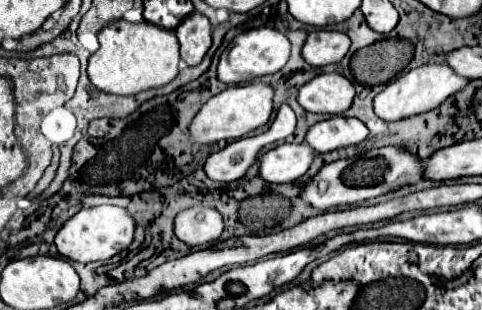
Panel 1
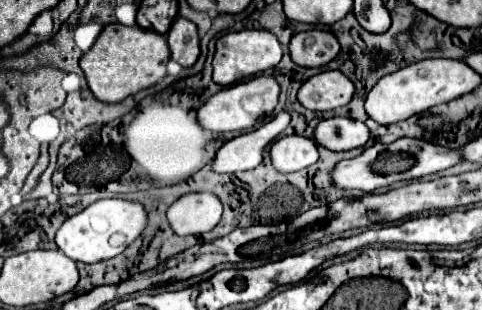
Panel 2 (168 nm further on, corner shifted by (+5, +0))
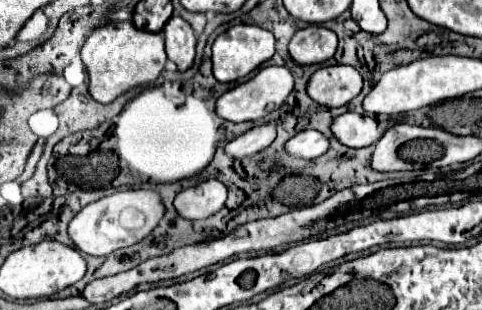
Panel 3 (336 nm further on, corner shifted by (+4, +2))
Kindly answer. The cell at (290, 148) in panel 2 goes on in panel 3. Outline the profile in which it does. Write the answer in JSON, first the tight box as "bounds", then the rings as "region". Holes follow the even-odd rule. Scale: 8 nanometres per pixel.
{"bounds":[285,129,329,159],"region":[[[313,129],[301,131],[285,143],[285,151],[291,157],[299,157],[299,159],[317,159],[327,149],[329,149],[327,137],[323,137],[319,131],[313,131]]]}

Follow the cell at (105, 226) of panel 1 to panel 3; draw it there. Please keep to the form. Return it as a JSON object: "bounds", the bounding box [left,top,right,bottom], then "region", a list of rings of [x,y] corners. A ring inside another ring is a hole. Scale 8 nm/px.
{"bounds":[69,189,165,257],"region":[[[147,189],[117,191],[109,197],[103,197],[95,203],[85,205],[71,219],[69,237],[77,251],[93,255],[93,257],[103,257],[117,249],[143,241],[157,227],[163,213],[165,213],[165,207],[161,203],[161,197],[155,191],[147,191]]]}

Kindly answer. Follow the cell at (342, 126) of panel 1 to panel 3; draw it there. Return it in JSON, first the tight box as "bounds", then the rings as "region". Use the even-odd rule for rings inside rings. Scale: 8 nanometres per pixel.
{"bounds":[331,111,381,147],"region":[[[353,111],[335,117],[331,123],[331,133],[339,143],[347,147],[367,147],[381,137],[373,117],[363,117]]]}

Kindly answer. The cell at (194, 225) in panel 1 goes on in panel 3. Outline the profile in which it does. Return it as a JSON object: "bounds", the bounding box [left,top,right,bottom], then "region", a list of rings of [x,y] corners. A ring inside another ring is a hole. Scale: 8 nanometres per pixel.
{"bounds":[173,179,227,221],"region":[[[211,179],[211,181],[203,181],[195,187],[181,191],[175,197],[173,205],[183,219],[199,221],[199,219],[209,219],[215,213],[219,213],[225,201],[227,201],[225,185],[219,183],[217,179]]]}

